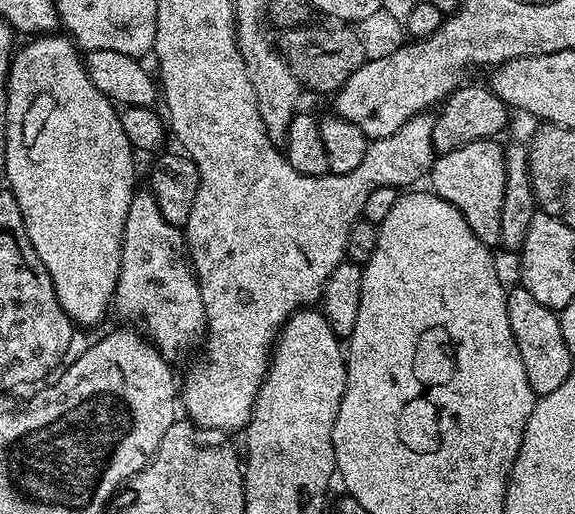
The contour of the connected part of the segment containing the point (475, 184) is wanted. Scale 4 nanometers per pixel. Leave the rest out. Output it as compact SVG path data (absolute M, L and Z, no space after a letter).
M481 138L464 144L447 154L438 154L430 167L429 185L433 193L448 200L468 220L468 228L484 245L491 248L500 243L500 212L504 208L506 187L506 151L494 138Z

